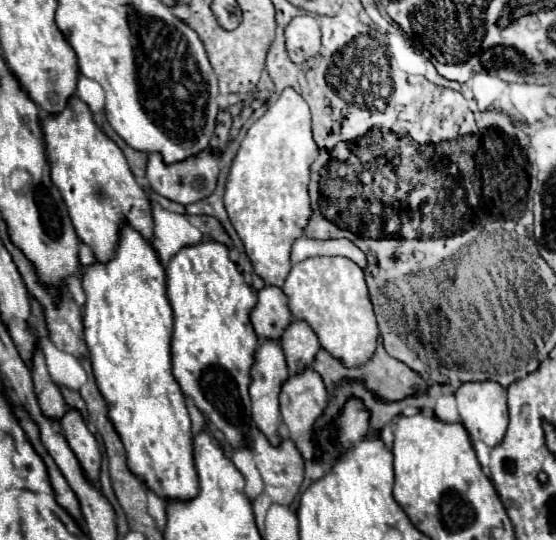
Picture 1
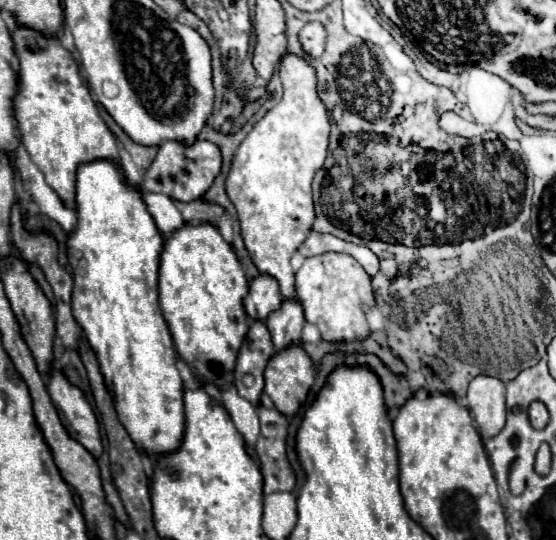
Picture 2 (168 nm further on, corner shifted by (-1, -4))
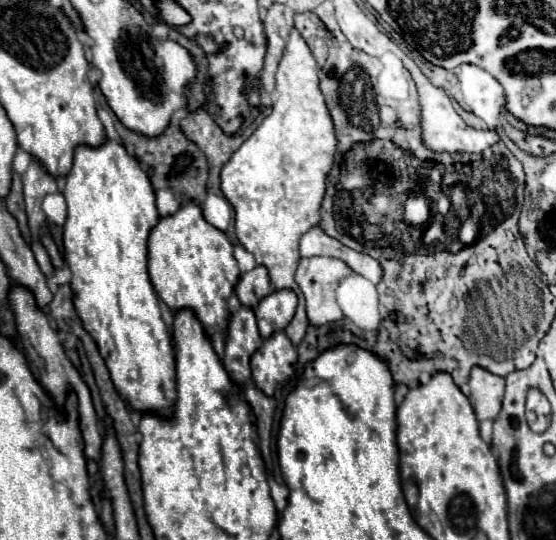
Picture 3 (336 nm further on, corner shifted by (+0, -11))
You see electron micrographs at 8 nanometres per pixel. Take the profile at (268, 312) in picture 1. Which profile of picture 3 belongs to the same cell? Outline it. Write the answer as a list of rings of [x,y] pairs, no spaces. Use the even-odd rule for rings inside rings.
[[[255,265],[245,275],[241,273],[241,277],[235,285],[235,293],[241,301],[241,305],[245,305],[245,307],[257,307],[257,303],[271,291],[273,291],[271,281],[269,281],[267,269],[263,265]]]

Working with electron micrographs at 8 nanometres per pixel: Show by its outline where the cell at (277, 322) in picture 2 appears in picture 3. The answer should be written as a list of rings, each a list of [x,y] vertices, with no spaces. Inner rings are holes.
[[[287,289],[271,291],[267,297],[263,297],[255,307],[261,337],[267,339],[275,331],[283,331],[293,319],[295,307],[297,307],[297,295]]]

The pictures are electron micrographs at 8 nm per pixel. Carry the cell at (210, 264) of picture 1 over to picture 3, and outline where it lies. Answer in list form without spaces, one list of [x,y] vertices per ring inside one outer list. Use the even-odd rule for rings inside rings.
[[[191,199],[173,215],[161,217],[149,233],[147,251],[151,283],[169,309],[173,313],[185,307],[193,309],[209,335],[215,331],[225,333],[229,319],[227,303],[235,291],[241,271],[227,235],[205,221],[201,207]]]

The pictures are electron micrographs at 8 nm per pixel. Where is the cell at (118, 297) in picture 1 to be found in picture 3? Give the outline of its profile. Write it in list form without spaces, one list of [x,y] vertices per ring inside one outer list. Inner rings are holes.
[[[105,139],[99,147],[77,145],[63,195],[67,201],[67,221],[63,229],[65,261],[73,273],[71,287],[75,293],[75,309],[83,327],[95,339],[119,395],[129,403],[129,407],[141,413],[153,411],[171,415],[177,395],[175,353],[167,325],[161,317],[157,293],[147,275],[147,237],[151,227],[159,221],[149,175],[119,141]]]

